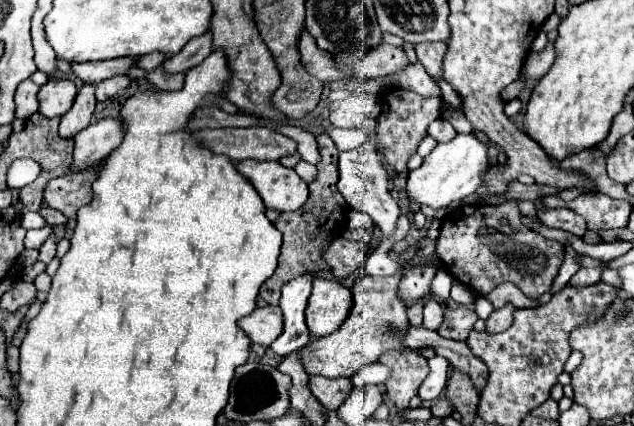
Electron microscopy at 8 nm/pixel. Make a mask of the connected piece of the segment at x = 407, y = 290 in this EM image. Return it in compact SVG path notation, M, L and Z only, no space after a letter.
M417 267L417 269L411 269L401 279L397 295L401 295L401 301L409 305L415 299L419 299L419 297L423 297L425 293L431 291L433 277L435 277L435 269L433 267L423 267L423 269Z

